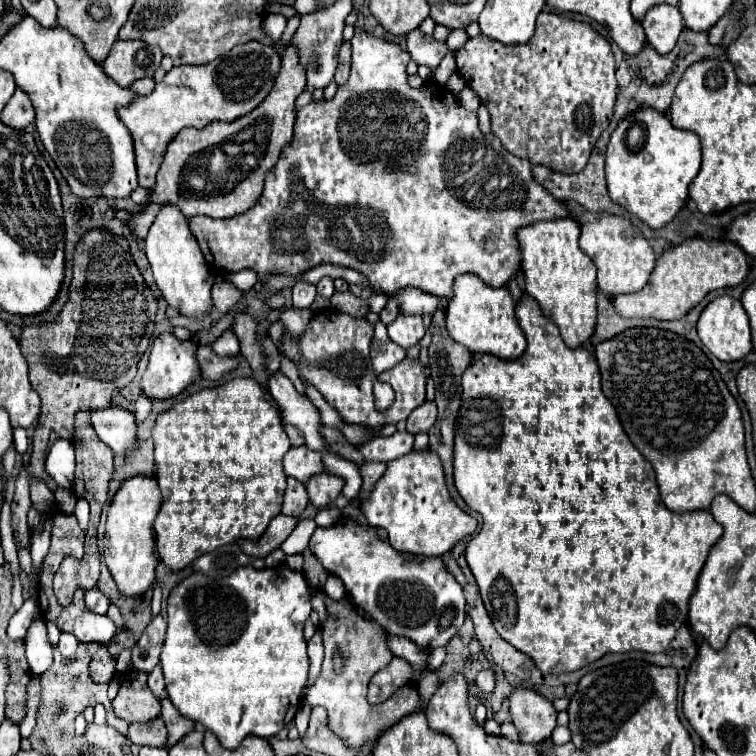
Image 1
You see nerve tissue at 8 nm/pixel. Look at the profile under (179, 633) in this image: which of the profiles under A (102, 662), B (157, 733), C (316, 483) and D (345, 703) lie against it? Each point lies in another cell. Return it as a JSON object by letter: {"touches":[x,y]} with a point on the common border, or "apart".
{"A":"apart","B":"apart","C":"apart","D":{"touches":[310,598]}}

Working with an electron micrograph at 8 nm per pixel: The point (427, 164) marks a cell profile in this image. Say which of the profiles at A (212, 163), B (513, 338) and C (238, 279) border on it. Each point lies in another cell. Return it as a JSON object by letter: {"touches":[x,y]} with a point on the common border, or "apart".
{"A":{"touches":[263,181]},"B":{"touches":[475,275]},"C":{"touches":[243,269]}}

